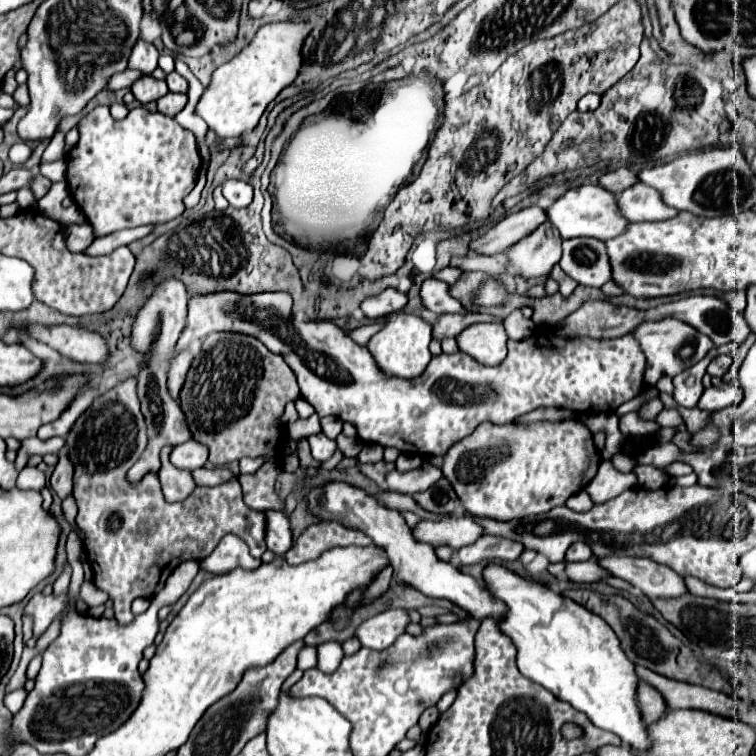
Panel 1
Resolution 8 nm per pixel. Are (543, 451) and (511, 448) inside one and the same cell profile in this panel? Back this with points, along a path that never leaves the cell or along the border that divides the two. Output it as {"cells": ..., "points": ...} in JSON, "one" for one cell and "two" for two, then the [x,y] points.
{"cells":"one","points":[[537,455]]}

